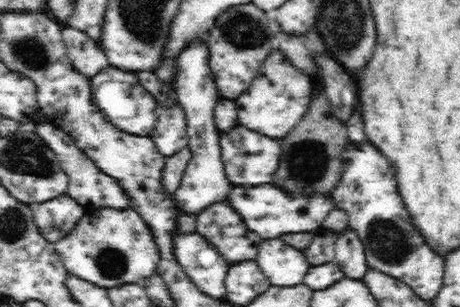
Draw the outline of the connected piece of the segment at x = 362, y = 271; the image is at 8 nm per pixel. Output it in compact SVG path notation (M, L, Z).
M350 227L339 232L339 239L335 243L335 261L341 263L339 267L343 269L345 277L355 277L359 281L367 275L369 267L365 264L365 254L363 242L357 232Z

